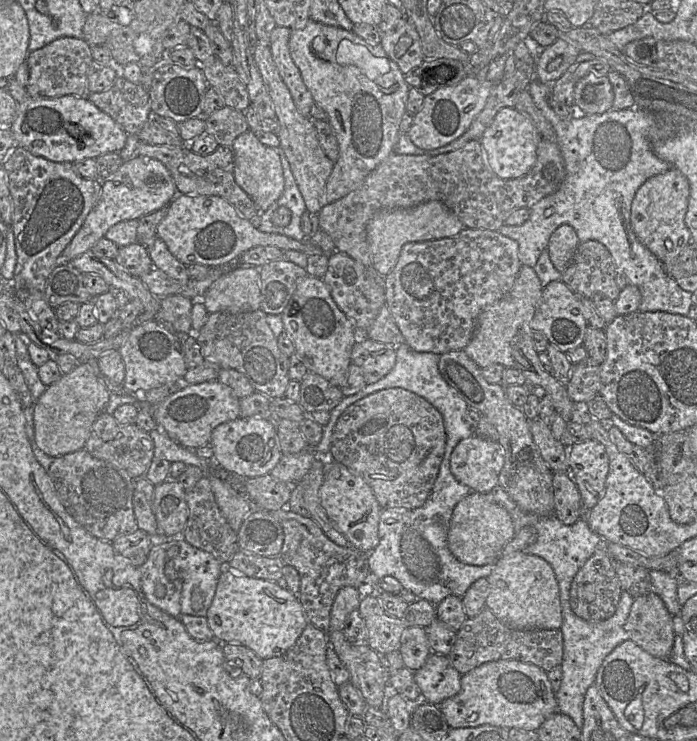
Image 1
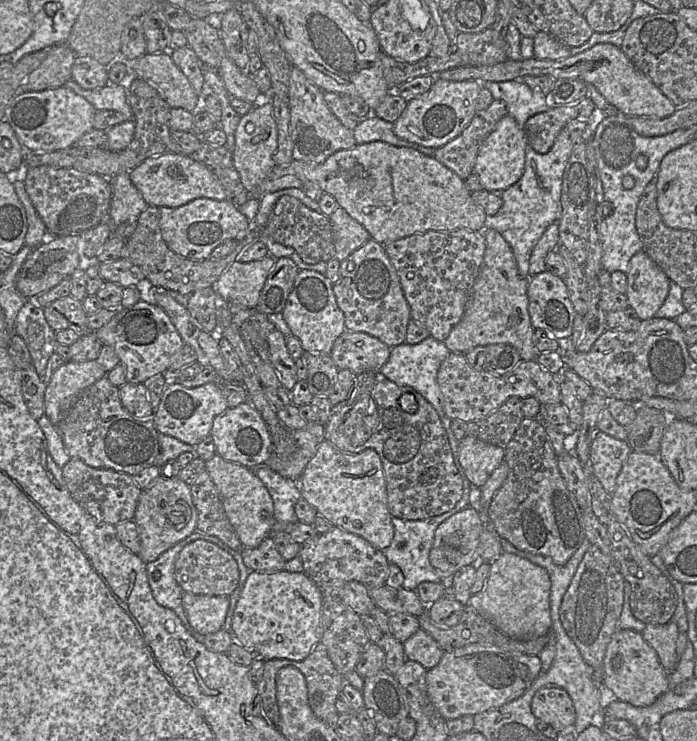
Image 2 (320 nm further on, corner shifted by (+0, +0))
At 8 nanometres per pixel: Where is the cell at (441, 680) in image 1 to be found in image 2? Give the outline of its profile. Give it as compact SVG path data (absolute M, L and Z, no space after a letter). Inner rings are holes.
M422 628L408 638L403 647L406 660L416 661L427 670L435 667L444 654L437 641Z

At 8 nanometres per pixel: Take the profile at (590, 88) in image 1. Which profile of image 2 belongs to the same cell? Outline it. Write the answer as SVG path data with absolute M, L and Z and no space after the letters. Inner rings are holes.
M586 97L573 104L553 105L547 111L531 116L525 123L524 130L528 144L539 154L547 153L559 132L573 119L589 119L595 110L593 101Z

